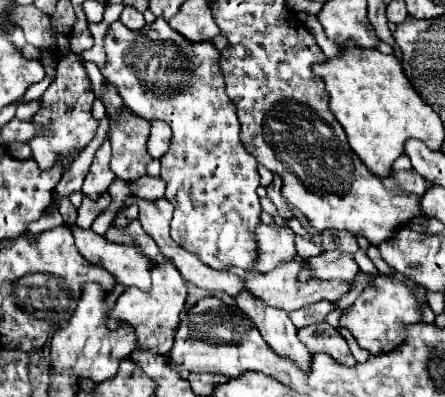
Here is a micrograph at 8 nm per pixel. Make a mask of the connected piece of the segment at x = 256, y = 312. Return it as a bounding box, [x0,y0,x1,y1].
[236,291,312,371]

